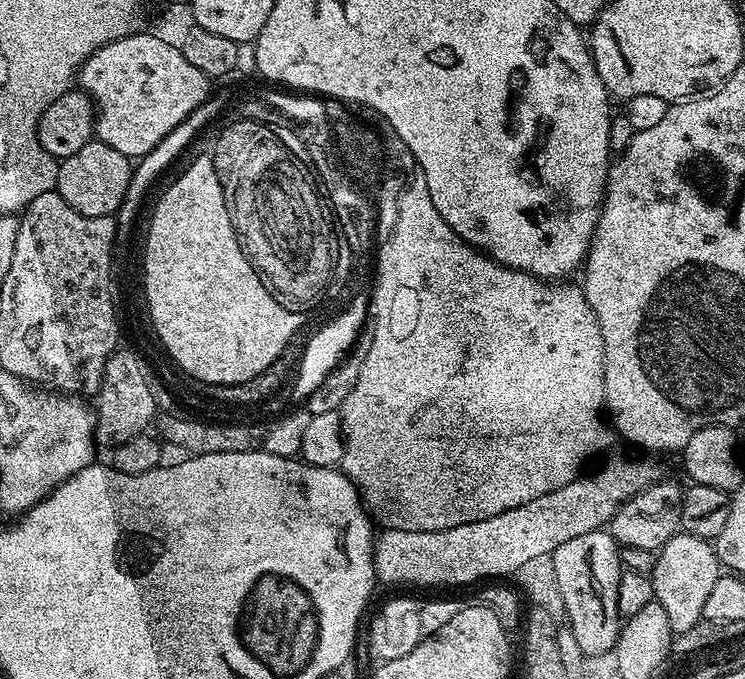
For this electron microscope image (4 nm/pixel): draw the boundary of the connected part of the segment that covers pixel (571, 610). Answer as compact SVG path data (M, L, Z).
M608 530L578 534L578 538L562 542L562 546L552 552L558 589L565 603L566 624L571 628L578 646L582 646L589 657L604 655L616 647L622 623L618 610L618 582L622 571L620 552L621 545Z

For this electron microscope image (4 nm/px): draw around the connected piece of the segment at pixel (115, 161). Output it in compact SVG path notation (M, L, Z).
M94 138L78 154L59 161L60 169L54 191L72 209L83 216L112 216L119 212L132 181L134 164L129 157L118 154L114 146Z

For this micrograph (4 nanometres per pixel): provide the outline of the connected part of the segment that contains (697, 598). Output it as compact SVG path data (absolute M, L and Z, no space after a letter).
M677 532L669 538L655 553L652 564L652 595L666 610L666 619L670 621L670 630L679 634L690 630L704 619L706 597L714 587L714 582L722 574L722 565L716 556L716 549L709 541L698 538L689 532Z

